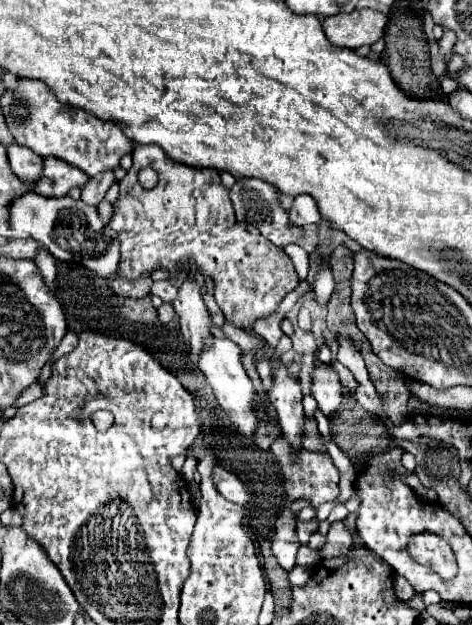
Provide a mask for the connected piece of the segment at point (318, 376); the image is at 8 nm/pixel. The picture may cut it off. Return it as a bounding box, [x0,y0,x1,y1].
[311,365,343,419]

